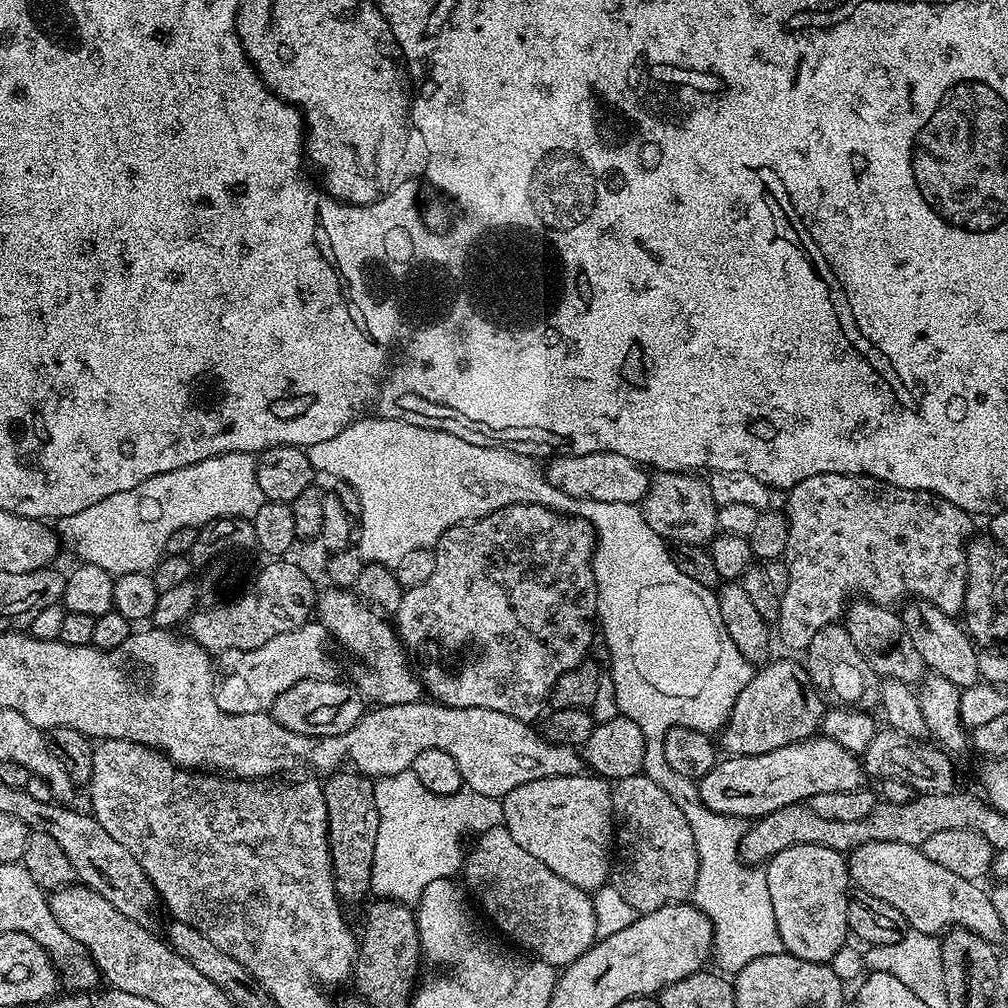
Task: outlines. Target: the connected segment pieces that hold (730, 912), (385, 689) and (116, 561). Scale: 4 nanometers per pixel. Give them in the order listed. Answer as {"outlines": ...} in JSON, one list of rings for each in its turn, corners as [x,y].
{"outlines":[[[[692,794],[689,800],[681,799],[679,806],[686,814],[686,822],[690,822],[690,830],[694,830],[694,846],[698,846],[700,869],[690,900],[712,923],[715,967],[721,973],[735,974],[742,970],[742,966],[746,966],[746,962],[754,962],[754,958],[784,951],[784,943],[778,934],[778,922],[774,918],[774,905],[770,903],[770,886],[766,886],[764,872],[759,867],[745,864],[740,858],[745,821],[711,812],[696,794]]],[[[328,586],[325,589],[325,592],[319,593],[314,604],[319,623],[323,624],[335,643],[337,640],[354,659],[364,663],[360,668],[360,677],[354,680],[355,687],[359,688],[361,696],[376,706],[409,704],[421,699],[420,677],[414,671],[410,657],[404,645],[400,643],[395,627],[389,621],[387,624],[384,621],[387,619],[379,611],[365,604],[355,591],[345,590],[339,586]]],[[[227,452],[173,472],[151,476],[146,478],[146,482],[134,486],[134,490],[110,494],[110,498],[102,498],[102,502],[94,502],[94,506],[78,510],[78,514],[65,516],[58,524],[59,535],[67,547],[69,544],[76,551],[77,561],[102,566],[102,570],[106,570],[114,578],[135,572],[151,573],[165,555],[164,547],[174,530],[183,527],[200,529],[204,524],[214,522],[218,518],[247,520],[258,514],[258,510],[266,501],[262,494],[262,486],[258,486],[256,462],[257,457],[253,453]]]]}

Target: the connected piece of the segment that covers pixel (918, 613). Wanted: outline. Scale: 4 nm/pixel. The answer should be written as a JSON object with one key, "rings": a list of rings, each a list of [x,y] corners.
{"rings":[[[912,598],[903,605],[902,619],[906,626],[906,634],[910,634],[910,642],[914,642],[914,650],[918,650],[918,654],[924,660],[925,669],[946,678],[961,690],[969,688],[981,679],[977,645],[953,617],[946,615],[929,600]]]}

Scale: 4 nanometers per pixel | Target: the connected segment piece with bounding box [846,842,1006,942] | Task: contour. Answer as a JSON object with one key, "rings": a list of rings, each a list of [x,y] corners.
{"rings":[[[866,842],[866,846],[858,846],[847,853],[846,859],[849,881],[859,891],[874,894],[874,898],[882,898],[882,902],[890,902],[890,906],[902,914],[909,928],[937,937],[954,928],[965,928],[993,942],[999,941],[1000,935],[1005,935],[1006,930],[998,918],[998,910],[994,910],[991,895],[987,891],[983,892],[977,881],[960,878],[953,871],[932,862],[920,846],[902,842]]]}

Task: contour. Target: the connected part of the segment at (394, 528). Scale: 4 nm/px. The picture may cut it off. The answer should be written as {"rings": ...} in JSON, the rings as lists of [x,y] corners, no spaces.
{"rings":[[[381,416],[361,418],[353,420],[342,434],[334,434],[334,438],[326,438],[326,442],[318,442],[312,448],[307,449],[308,457],[313,469],[317,473],[325,472],[336,482],[348,484],[358,494],[360,503],[360,522],[358,525],[358,551],[369,564],[386,564],[395,566],[402,562],[410,554],[414,554],[420,548],[432,548],[442,538],[446,530],[450,530],[455,524],[462,524],[466,520],[476,520],[479,516],[488,516],[492,512],[502,510],[511,504],[541,504],[543,508],[551,508],[553,512],[571,514],[580,517],[581,520],[589,520],[596,529],[596,553],[592,556],[592,573],[596,579],[596,610],[598,613],[598,628],[604,631],[604,644],[608,647],[608,660],[612,663],[612,692],[616,695],[616,704],[619,715],[625,716],[638,724],[645,739],[645,767],[664,767],[664,739],[666,734],[674,728],[693,728],[699,732],[716,734],[724,727],[729,714],[732,712],[734,702],[738,702],[738,694],[750,682],[754,671],[754,665],[739,653],[738,646],[731,641],[726,626],[723,625],[722,615],[719,613],[719,602],[715,591],[704,588],[694,579],[687,576],[685,569],[680,568],[672,561],[668,553],[669,545],[654,530],[650,530],[650,522],[646,522],[643,511],[636,504],[626,502],[598,502],[590,500],[578,500],[570,494],[563,493],[548,481],[545,469],[536,464],[528,456],[519,456],[519,451],[508,446],[494,444],[471,444],[466,438],[454,438],[454,434],[446,434],[442,430],[414,426],[410,422],[401,420],[384,420]]]}

